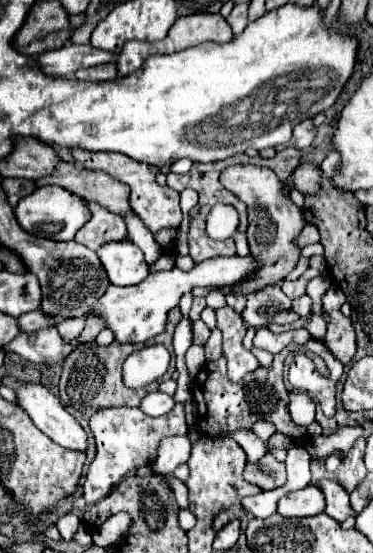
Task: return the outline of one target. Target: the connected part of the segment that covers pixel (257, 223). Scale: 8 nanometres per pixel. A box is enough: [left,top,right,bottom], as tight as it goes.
[216,164,306,296]

